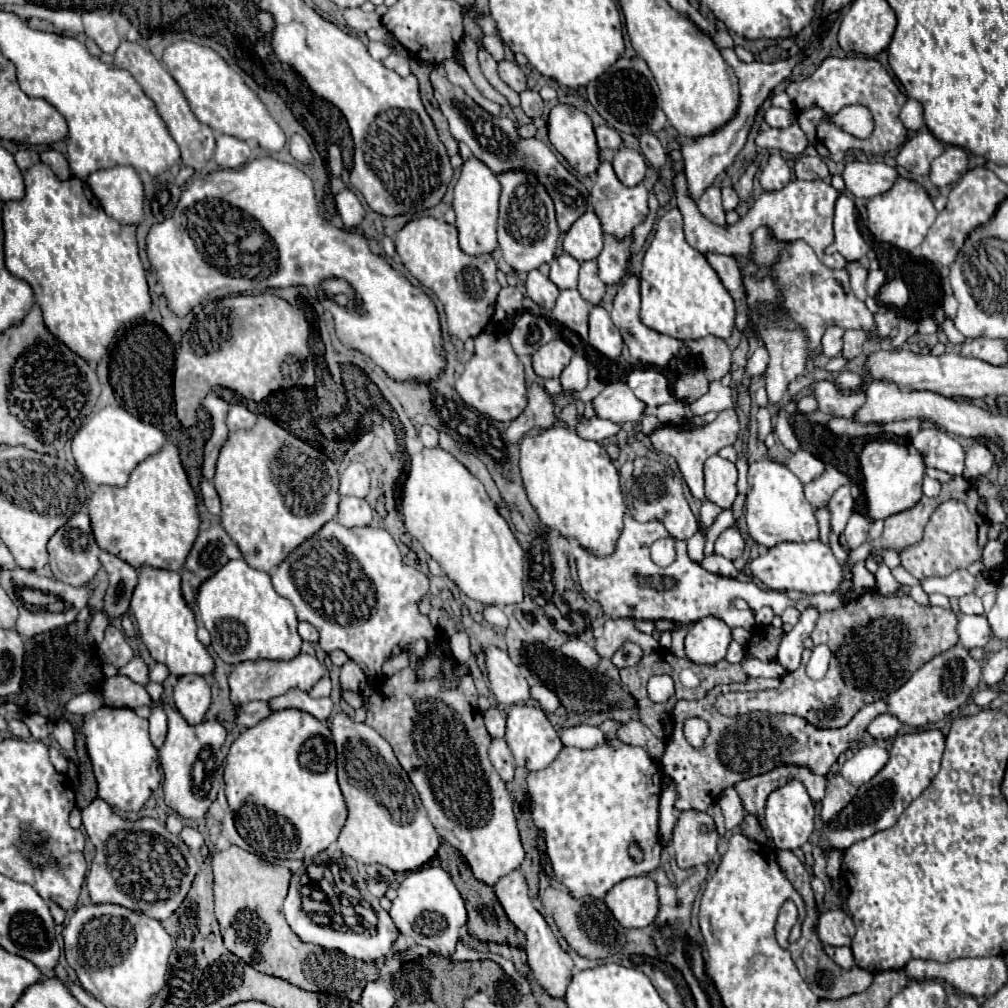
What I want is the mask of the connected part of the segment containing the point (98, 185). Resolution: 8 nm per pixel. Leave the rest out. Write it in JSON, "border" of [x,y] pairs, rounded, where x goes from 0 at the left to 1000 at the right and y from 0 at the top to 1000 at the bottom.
{"border":[[[133,165],[95,169],[87,175],[87,185],[113,218],[121,222],[137,222],[141,218],[143,188]]]}

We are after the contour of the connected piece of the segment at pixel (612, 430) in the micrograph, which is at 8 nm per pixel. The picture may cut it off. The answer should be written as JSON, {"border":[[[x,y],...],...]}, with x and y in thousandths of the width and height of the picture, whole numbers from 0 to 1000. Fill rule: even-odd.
{"border":[[[585,415],[585,417],[577,417],[573,423],[571,423],[571,429],[581,435],[581,437],[601,437],[601,435],[607,435],[615,429],[615,423],[611,419],[605,419],[605,417],[599,417],[599,415]]]}

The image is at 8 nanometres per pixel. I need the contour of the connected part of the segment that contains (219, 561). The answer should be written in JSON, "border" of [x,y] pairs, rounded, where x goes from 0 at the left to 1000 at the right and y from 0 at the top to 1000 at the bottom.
{"border":[[[200,516],[196,534],[181,563],[181,589],[190,603],[196,581],[232,554],[240,554],[240,550],[218,518]]]}

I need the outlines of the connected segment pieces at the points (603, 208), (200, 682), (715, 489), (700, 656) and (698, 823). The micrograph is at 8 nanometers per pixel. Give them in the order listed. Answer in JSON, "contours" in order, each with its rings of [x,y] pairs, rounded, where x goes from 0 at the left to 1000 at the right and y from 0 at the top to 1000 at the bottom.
{"contours":[[[[597,161],[593,165],[593,171],[591,171],[591,179],[589,179],[589,187],[585,190],[585,202],[591,210],[591,214],[595,216],[597,220],[597,228],[599,232],[605,232],[609,234],[611,238],[619,238],[627,232],[627,228],[637,222],[645,210],[643,206],[643,188],[639,187],[639,183],[631,183],[627,187],[619,185],[609,169],[607,169],[607,163],[605,161]]],[[[185,669],[177,673],[173,681],[173,698],[188,718],[200,716],[208,700],[208,679],[204,671]]],[[[704,452],[698,460],[700,474],[700,496],[714,504],[724,504],[730,496],[730,462],[714,452]]],[[[700,611],[681,629],[681,651],[690,659],[710,659],[720,653],[724,637],[724,623],[714,613]]],[[[692,804],[675,806],[667,827],[667,843],[675,861],[700,857],[710,849],[712,825],[706,810]]]]}

